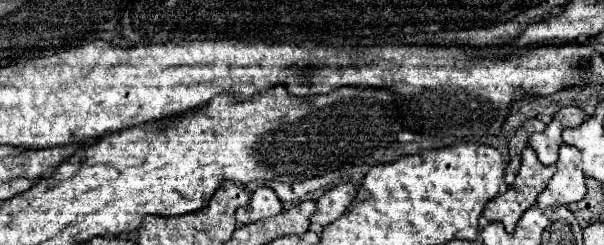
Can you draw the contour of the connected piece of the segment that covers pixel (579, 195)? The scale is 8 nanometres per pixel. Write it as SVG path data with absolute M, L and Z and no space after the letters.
M562 144L560 146L560 158L556 164L556 174L544 188L544 192L538 196L538 208L548 208L552 204L572 204L580 202L586 196L586 184L584 184L584 172L582 172L582 154L574 146Z

